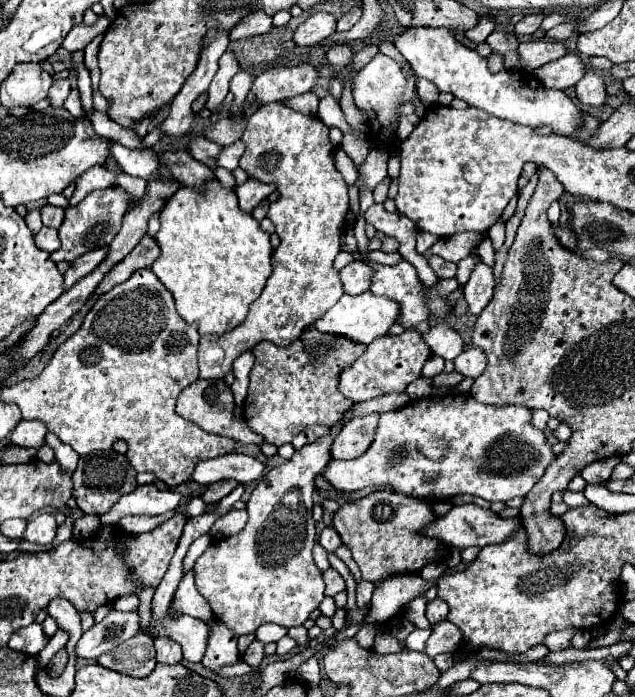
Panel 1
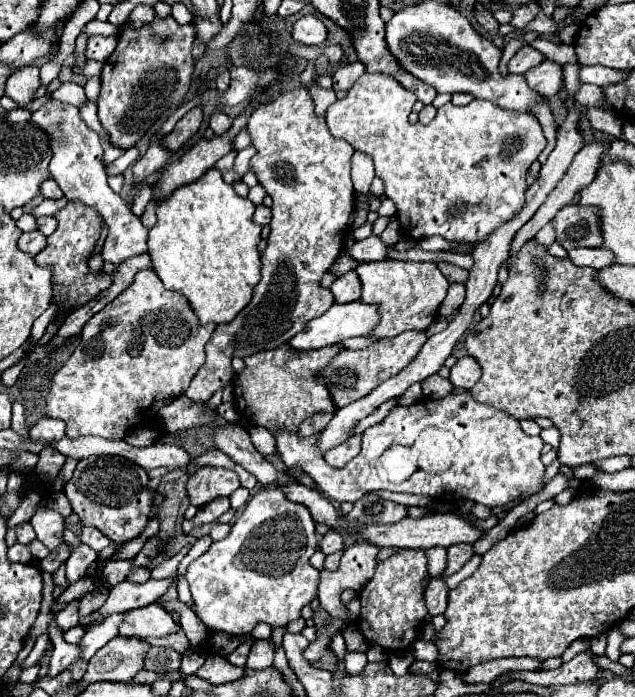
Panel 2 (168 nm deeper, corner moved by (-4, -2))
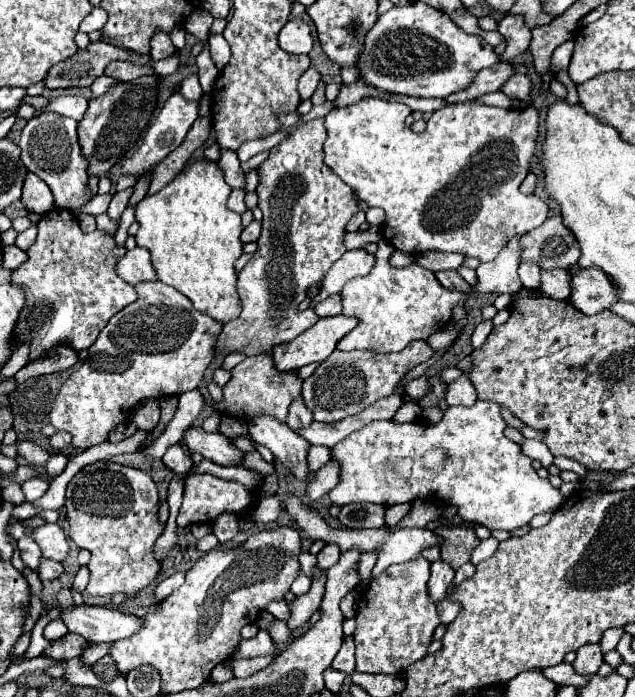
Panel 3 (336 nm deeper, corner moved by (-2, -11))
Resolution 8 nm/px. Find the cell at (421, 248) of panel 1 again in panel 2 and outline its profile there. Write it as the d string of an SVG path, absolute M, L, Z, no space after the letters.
M431 236L431 238L423 238L417 242L423 250L453 250L453 242L441 238L441 236Z

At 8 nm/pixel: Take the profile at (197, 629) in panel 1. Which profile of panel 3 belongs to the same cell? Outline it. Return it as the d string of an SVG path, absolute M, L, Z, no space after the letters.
M89 605L73 607L71 611L63 609L61 619L71 633L83 635L89 643L115 643L133 637L143 627L143 619L137 615Z

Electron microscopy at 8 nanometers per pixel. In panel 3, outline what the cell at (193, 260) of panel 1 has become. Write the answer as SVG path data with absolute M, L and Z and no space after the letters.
M197 161L185 171L181 171L167 187L159 193L145 197L137 205L137 221L139 231L135 235L137 245L149 249L151 263L157 271L159 281L165 285L175 287L185 297L191 299L193 307L201 313L207 313L215 321L229 323L239 317L241 313L241 297L237 293L237 271L235 261L243 255L243 241L241 241L241 215L227 207L227 199L231 195L231 187L225 183L223 173L211 161Z

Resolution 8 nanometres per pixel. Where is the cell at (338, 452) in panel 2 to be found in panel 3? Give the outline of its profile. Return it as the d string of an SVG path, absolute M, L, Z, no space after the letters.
M335 461L325 463L319 471L315 471L315 477L311 479L309 487L307 487L307 497L309 501L319 501L321 497L325 497L335 483L339 483L339 473L341 473L341 465Z

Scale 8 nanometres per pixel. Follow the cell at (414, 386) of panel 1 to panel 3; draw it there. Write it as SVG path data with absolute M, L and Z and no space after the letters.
M311 447L309 449L309 457L307 457L307 461L309 461L309 467L311 467L311 471L317 471L325 461L329 461L331 459L331 447Z

